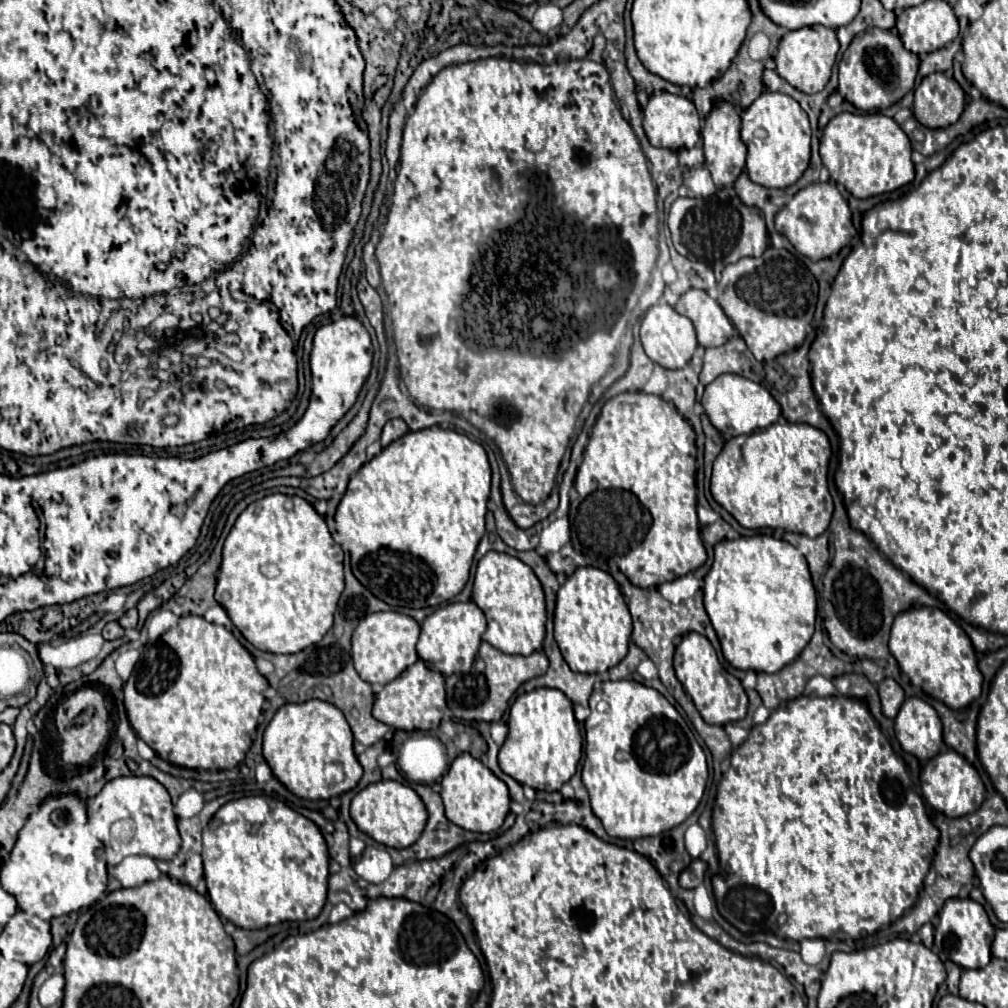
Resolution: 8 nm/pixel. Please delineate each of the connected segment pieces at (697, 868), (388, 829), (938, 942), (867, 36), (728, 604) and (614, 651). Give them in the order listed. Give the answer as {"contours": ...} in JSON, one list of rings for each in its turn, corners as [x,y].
{"contours":[[[[693,860],[691,866],[679,876],[679,884],[683,888],[697,888],[699,884],[703,884],[703,878],[705,878],[705,872],[707,872],[707,864],[703,860]]],[[[381,780],[355,794],[351,802],[351,818],[361,832],[371,836],[379,844],[407,848],[415,844],[415,840],[419,840],[419,836],[423,834],[423,828],[427,824],[427,808],[423,808],[423,800],[419,800],[419,794],[411,786],[395,780]]],[[[951,898],[939,912],[939,922],[935,926],[935,948],[943,950],[949,960],[961,968],[985,968],[991,960],[991,940],[995,928],[989,922],[985,908],[971,898]]],[[[869,28],[865,34],[857,34],[853,38],[853,42],[849,44],[847,52],[843,54],[841,62],[839,62],[839,88],[837,92],[851,102],[855,108],[863,110],[863,112],[877,112],[877,110],[885,110],[893,104],[897,104],[909,90],[913,90],[915,86],[915,76],[917,76],[917,68],[919,68],[919,56],[905,50],[897,30],[881,30],[881,28]]],[[[747,536],[739,540],[723,540],[715,546],[715,562],[703,580],[703,600],[711,624],[719,636],[723,656],[739,670],[777,672],[793,662],[813,636],[817,598],[807,570],[807,560],[795,546],[771,536]]],[[[593,566],[577,568],[559,588],[555,608],[555,640],[573,672],[599,674],[619,664],[627,654],[631,630],[629,608],[609,572]]]]}

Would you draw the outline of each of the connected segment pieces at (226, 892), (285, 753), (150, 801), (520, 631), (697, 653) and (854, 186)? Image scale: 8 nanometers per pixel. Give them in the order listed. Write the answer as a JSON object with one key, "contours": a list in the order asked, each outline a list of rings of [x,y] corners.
{"contours":[[[[245,796],[223,804],[203,830],[203,868],[211,904],[239,928],[255,930],[285,920],[317,918],[327,900],[329,850],[319,826],[269,796]]],[[[323,700],[281,706],[263,734],[263,756],[273,774],[299,798],[327,800],[357,786],[363,768],[353,752],[353,732],[339,708]]],[[[125,776],[107,782],[103,790],[89,800],[87,814],[105,842],[109,866],[117,866],[131,854],[143,854],[155,860],[171,860],[181,848],[171,796],[151,776]]],[[[487,552],[477,564],[473,600],[487,616],[487,630],[483,634],[485,642],[505,654],[529,656],[531,652],[541,650],[547,624],[547,608],[543,586],[531,566],[503,552]]],[[[689,632],[683,636],[681,644],[675,650],[675,674],[679,682],[685,686],[687,694],[693,698],[699,714],[707,724],[723,726],[727,722],[737,722],[745,718],[749,704],[745,688],[733,674],[725,672],[725,668],[717,658],[715,648],[705,636],[697,632]]],[[[849,114],[835,116],[821,136],[821,160],[837,184],[843,184],[855,198],[869,198],[885,192],[893,192],[915,178],[915,166],[911,160],[911,142],[899,124],[883,114]]]]}

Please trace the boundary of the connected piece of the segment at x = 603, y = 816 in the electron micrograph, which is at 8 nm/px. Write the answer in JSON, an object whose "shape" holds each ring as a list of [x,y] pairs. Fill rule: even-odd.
{"shape":[[[619,680],[619,682],[603,682],[599,684],[593,694],[591,694],[591,700],[589,700],[589,706],[591,706],[591,716],[587,718],[585,722],[585,740],[587,740],[587,748],[585,748],[585,764],[583,764],[583,784],[589,792],[589,798],[591,798],[591,808],[595,812],[595,816],[603,822],[605,830],[609,836],[613,838],[623,838],[623,840],[635,840],[635,838],[645,838],[645,836],[657,836],[665,830],[671,830],[675,826],[679,826],[681,822],[685,822],[691,812],[697,808],[703,792],[705,792],[705,784],[707,784],[707,776],[709,776],[709,770],[707,770],[707,760],[705,760],[705,752],[703,748],[699,746],[699,742],[695,740],[691,728],[687,726],[687,722],[683,720],[683,716],[675,710],[675,706],[661,694],[657,692],[655,688],[649,688],[649,686],[643,686],[635,680]],[[601,702],[606,702],[608,705],[607,712],[599,712],[597,706]]]}

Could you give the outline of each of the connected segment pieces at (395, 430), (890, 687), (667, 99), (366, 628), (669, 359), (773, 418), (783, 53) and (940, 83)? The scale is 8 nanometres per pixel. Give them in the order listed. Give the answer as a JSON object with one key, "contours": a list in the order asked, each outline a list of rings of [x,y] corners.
{"contours":[[[[401,418],[389,420],[389,422],[385,424],[385,428],[383,428],[383,434],[381,434],[381,446],[383,446],[383,448],[389,446],[393,440],[405,436],[407,432],[409,432],[409,428],[407,428],[407,424],[405,424]]],[[[885,678],[877,688],[879,688],[881,704],[883,704],[883,714],[885,714],[887,718],[895,718],[901,702],[905,700],[903,688],[901,688],[893,678]]],[[[661,92],[649,98],[649,104],[643,110],[643,128],[653,146],[669,148],[675,152],[683,148],[693,148],[701,138],[701,118],[695,104],[691,104],[691,100],[683,96],[675,96],[669,92]]],[[[375,612],[365,616],[353,632],[353,664],[357,674],[369,684],[387,684],[401,676],[417,662],[415,644],[419,638],[419,622],[399,612]]],[[[655,304],[645,312],[645,318],[641,322],[641,342],[647,356],[663,368],[683,368],[697,348],[697,336],[691,320],[681,316],[669,304]]],[[[731,372],[715,378],[709,386],[705,386],[705,394],[701,398],[705,414],[709,416],[711,424],[727,438],[741,436],[753,432],[757,428],[767,428],[775,424],[781,416],[779,402],[757,382],[747,380],[743,376],[735,376]]],[[[815,24],[815,26],[791,30],[779,42],[779,48],[775,54],[775,64],[777,64],[775,70],[783,80],[787,80],[797,90],[805,94],[815,94],[815,92],[821,92],[829,82],[837,52],[839,52],[839,40],[833,28]]],[[[935,72],[915,88],[913,116],[931,130],[947,128],[959,120],[965,108],[965,92],[955,78]]]]}

